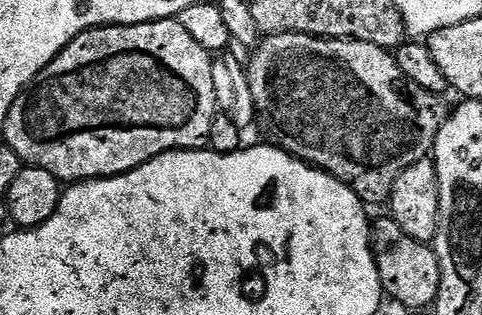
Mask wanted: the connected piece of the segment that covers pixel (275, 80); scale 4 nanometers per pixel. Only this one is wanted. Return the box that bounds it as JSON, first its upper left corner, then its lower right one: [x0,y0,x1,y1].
[246,33,446,206]

